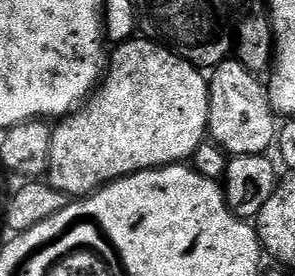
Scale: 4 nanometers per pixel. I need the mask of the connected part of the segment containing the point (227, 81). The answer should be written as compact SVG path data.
M230 58L222 62L219 67L212 69L209 81L209 130L208 135L214 144L230 157L235 156L263 156L274 147L279 131L279 117L273 111L269 101L269 89L263 83L262 77L256 72L249 71L241 61Z

